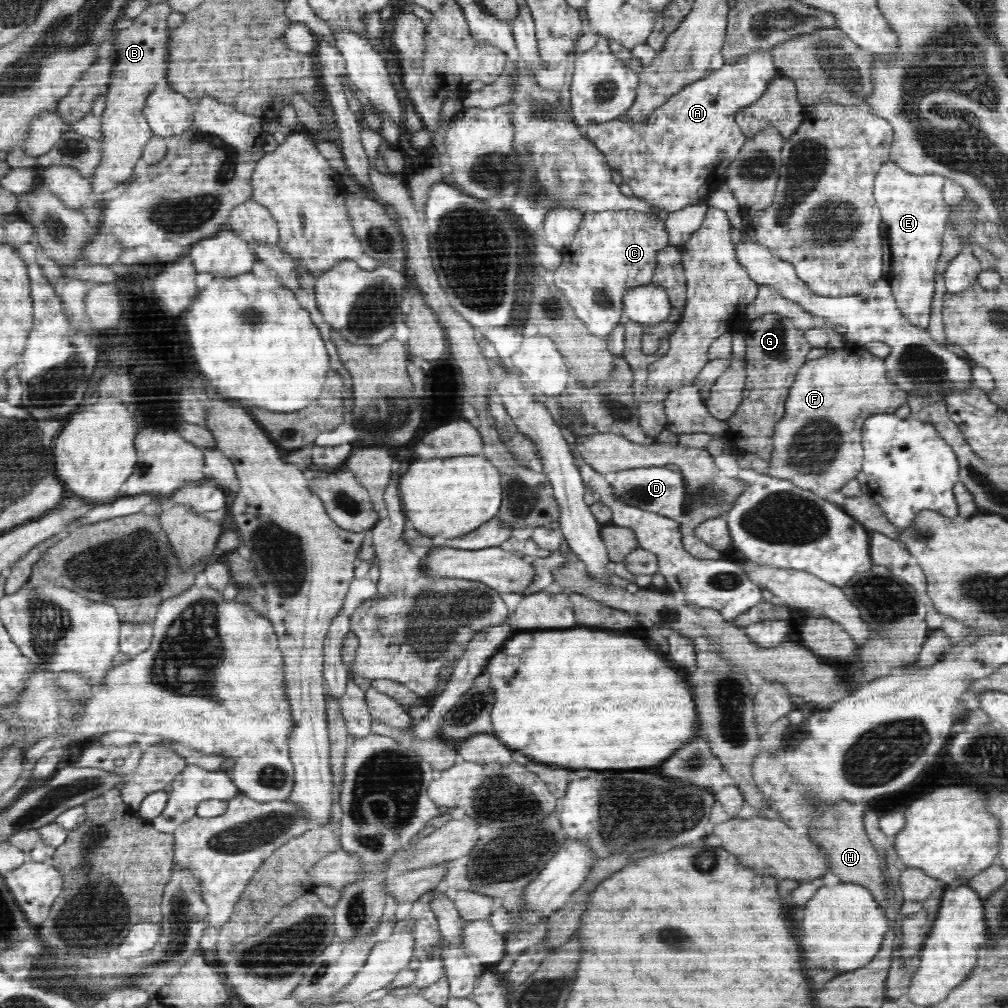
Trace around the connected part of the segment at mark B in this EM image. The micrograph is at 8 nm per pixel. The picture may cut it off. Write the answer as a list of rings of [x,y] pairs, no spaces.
[[[150,3],[125,29],[116,31],[113,54],[110,55],[111,79],[106,94],[106,107],[101,114],[102,154],[99,165],[90,177],[95,194],[112,190],[130,178],[142,149],[153,136],[143,110],[147,96],[167,78],[167,54],[170,28],[166,19],[172,12],[166,3]]]

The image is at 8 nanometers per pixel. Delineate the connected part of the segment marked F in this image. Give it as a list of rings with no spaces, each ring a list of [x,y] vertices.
[[[864,350],[862,356],[840,356],[840,352],[828,352],[824,358],[807,361],[800,368],[790,388],[790,397],[786,400],[786,416],[776,424],[774,450],[768,460],[769,468],[766,474],[769,472],[770,477],[790,480],[822,498],[828,493],[830,496],[833,491],[856,478],[863,468],[863,446],[860,438],[862,420],[878,412],[895,413],[900,406],[908,402],[909,394],[890,380],[887,368],[884,359],[872,356],[868,350]]]

